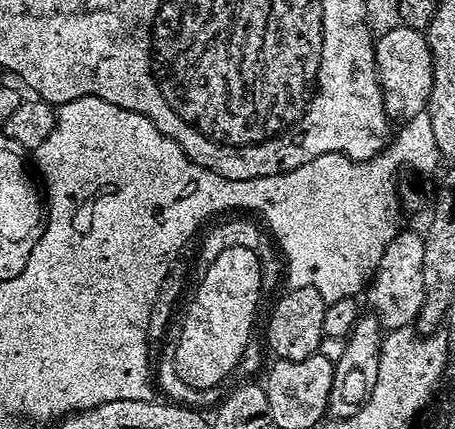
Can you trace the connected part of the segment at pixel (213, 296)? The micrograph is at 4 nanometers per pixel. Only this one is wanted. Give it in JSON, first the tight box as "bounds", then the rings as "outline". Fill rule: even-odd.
{"bounds":[174,246,264,389],"outline":[[[242,246],[226,247],[217,253],[214,260],[207,262],[204,274],[196,285],[196,294],[184,313],[184,322],[180,325],[180,338],[174,341],[176,354],[176,374],[182,383],[190,383],[190,387],[205,389],[217,387],[229,376],[235,374],[236,364],[242,359],[242,351],[246,351],[246,343],[254,335],[252,324],[256,321],[256,304],[260,301],[260,284],[264,277],[260,274],[260,253],[255,249]]]}

